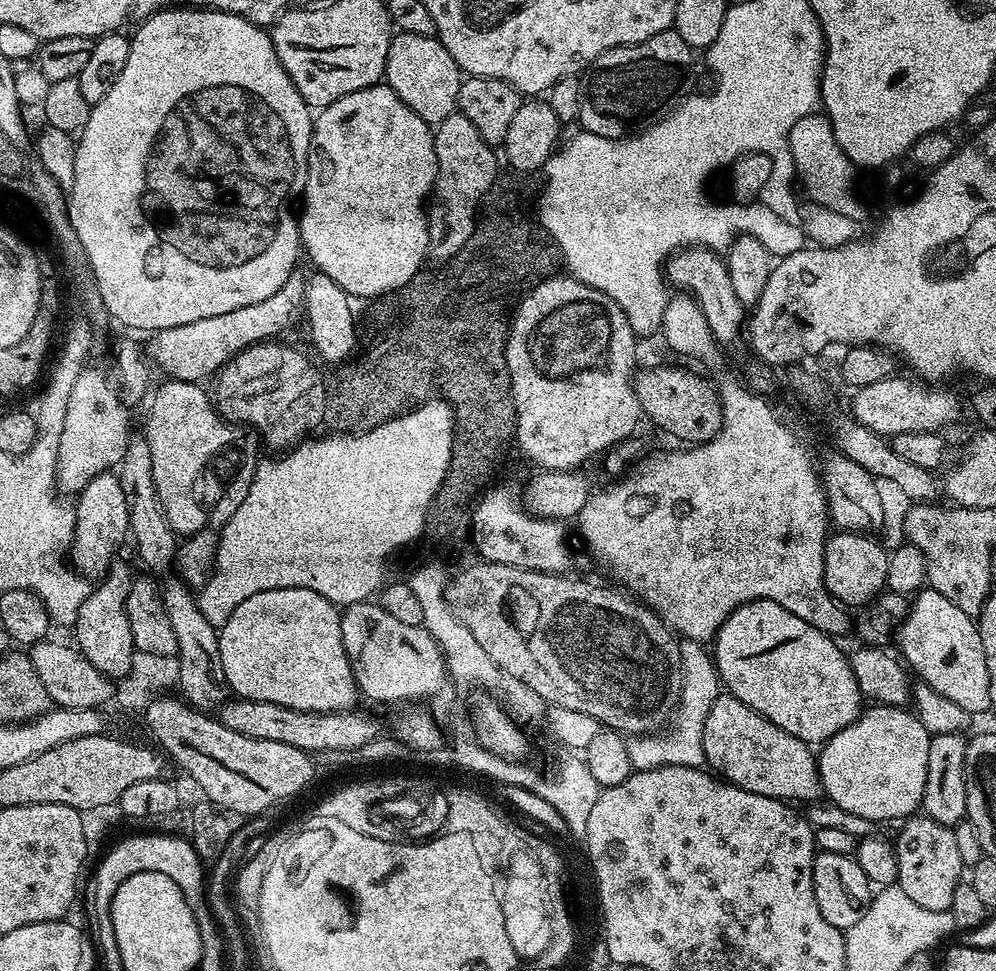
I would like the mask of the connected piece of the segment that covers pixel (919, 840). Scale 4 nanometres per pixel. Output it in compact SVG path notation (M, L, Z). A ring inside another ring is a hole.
M923 814L913 815L904 826L900 837L894 840L898 854L896 884L917 906L922 906L922 910L949 911L954 902L954 890L962 883L963 876L960 875L966 872L952 828Z

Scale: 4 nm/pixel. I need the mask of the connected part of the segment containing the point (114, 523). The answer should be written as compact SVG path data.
M115 471L103 472L90 482L75 497L76 521L70 563L85 578L103 578L109 566L121 555L120 547L129 539L126 494L122 494L122 482Z

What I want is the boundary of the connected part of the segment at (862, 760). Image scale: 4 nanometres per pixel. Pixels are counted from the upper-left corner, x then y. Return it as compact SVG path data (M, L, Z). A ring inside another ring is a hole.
M885 704L865 707L853 724L846 726L846 730L838 730L838 734L824 741L819 749L823 795L842 810L877 822L903 821L911 817L921 807L922 794L926 790L926 757L930 755L931 741L932 736L926 726L922 726L920 719L907 707L891 708Z

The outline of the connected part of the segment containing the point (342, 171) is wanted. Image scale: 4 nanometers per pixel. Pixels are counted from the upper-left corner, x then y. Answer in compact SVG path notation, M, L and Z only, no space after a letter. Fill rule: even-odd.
M381 82L372 84L369 88L354 90L354 94L346 94L338 98L338 102L330 102L330 106L319 109L315 113L312 122L312 145L308 151L308 177L302 197L302 207L298 212L300 221L300 243L306 256L312 259L312 268L315 271L326 274L326 278L334 278L342 290L346 290L349 297L368 296L377 298L386 295L388 292L396 292L410 278L414 278L417 272L425 267L424 259L427 261L430 256L430 232L428 236L428 220L430 212L426 205L433 195L436 186L436 151L434 150L434 132L425 120L418 118L398 94L388 87L387 83Z

